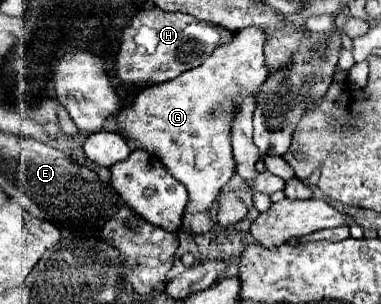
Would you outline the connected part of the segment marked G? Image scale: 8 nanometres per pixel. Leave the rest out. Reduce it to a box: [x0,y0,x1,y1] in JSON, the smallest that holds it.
[118,26,268,234]

